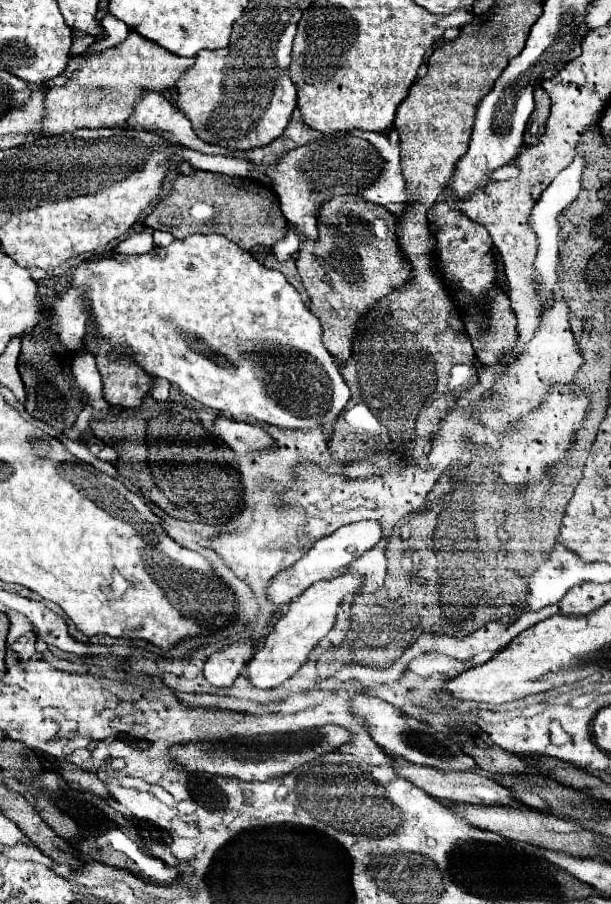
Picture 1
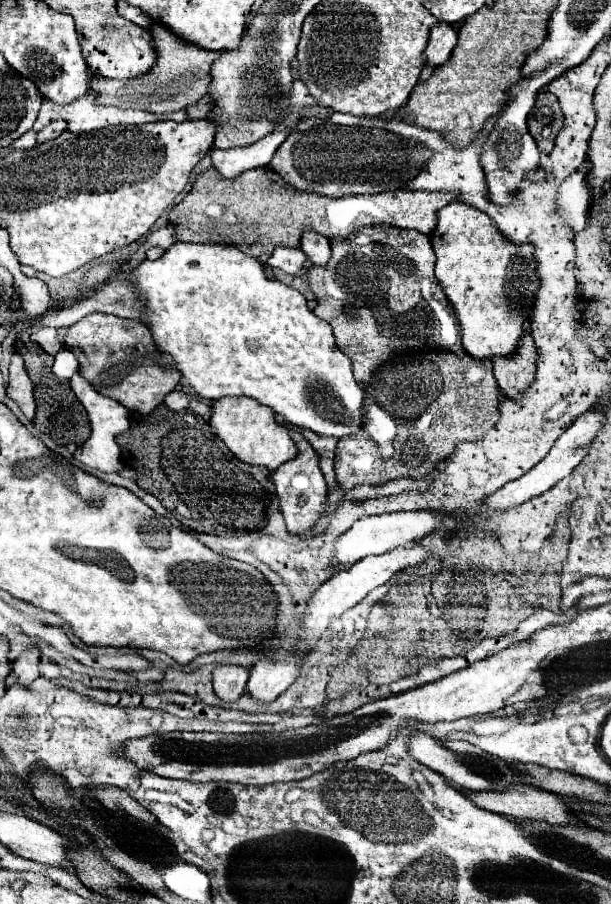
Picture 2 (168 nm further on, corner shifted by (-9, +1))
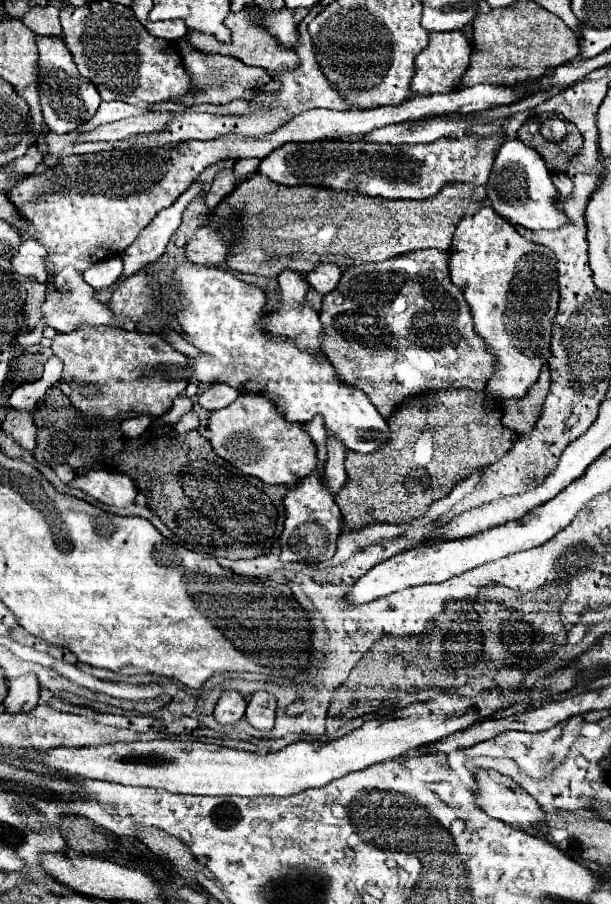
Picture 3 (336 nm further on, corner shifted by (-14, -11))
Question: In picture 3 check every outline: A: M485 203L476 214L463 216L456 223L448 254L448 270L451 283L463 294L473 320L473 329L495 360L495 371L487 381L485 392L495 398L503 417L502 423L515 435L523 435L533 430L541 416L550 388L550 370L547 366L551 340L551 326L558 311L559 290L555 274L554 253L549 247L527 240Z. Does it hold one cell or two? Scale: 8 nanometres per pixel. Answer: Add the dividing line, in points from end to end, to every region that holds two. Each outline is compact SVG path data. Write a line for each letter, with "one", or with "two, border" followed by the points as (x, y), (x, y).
A: two, border (546, 364), (540, 369), (536, 379), (526, 393), (520, 397), (509, 397), (501, 407)

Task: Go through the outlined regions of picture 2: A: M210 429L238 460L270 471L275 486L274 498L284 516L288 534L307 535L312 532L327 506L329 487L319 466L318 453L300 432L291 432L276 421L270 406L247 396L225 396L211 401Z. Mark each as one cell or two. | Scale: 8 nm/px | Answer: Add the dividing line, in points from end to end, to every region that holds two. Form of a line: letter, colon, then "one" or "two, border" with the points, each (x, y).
A: two, border (292, 432), (290, 437), (297, 448), (297, 453), (293, 458), (284, 461), (273, 473)

